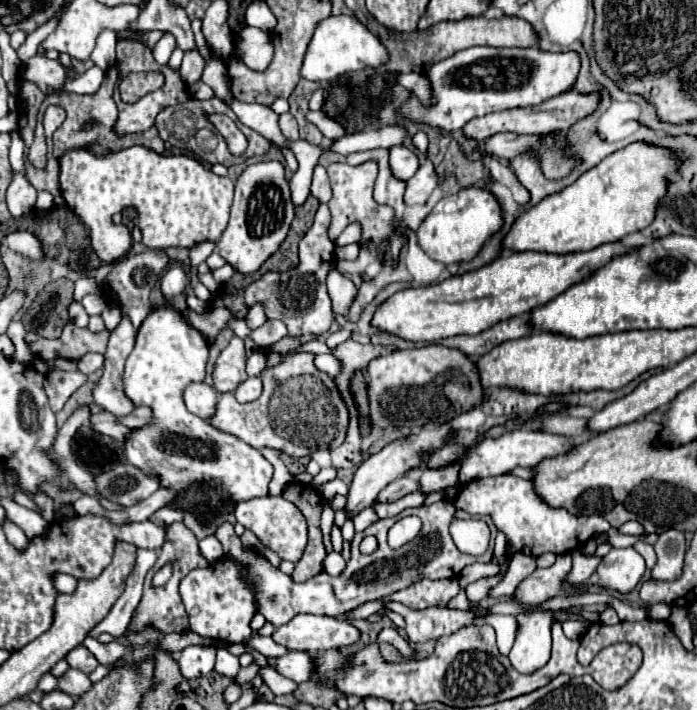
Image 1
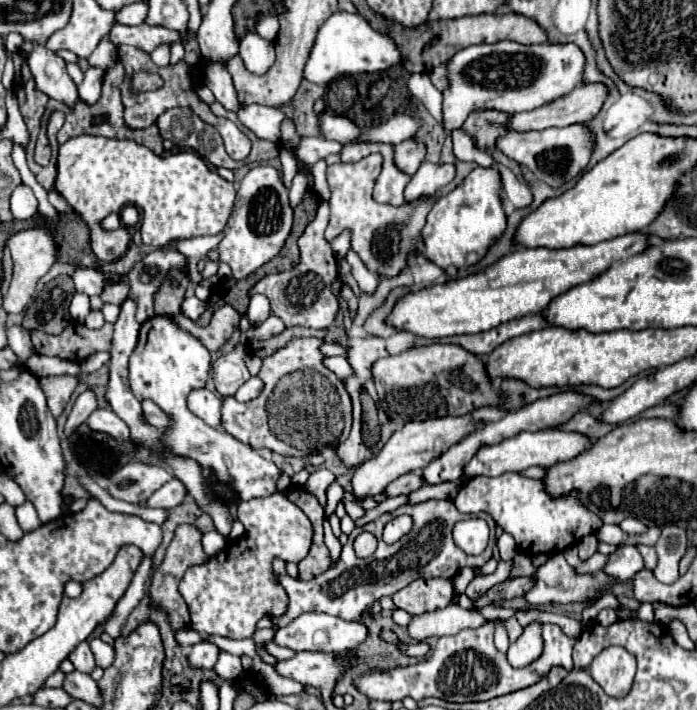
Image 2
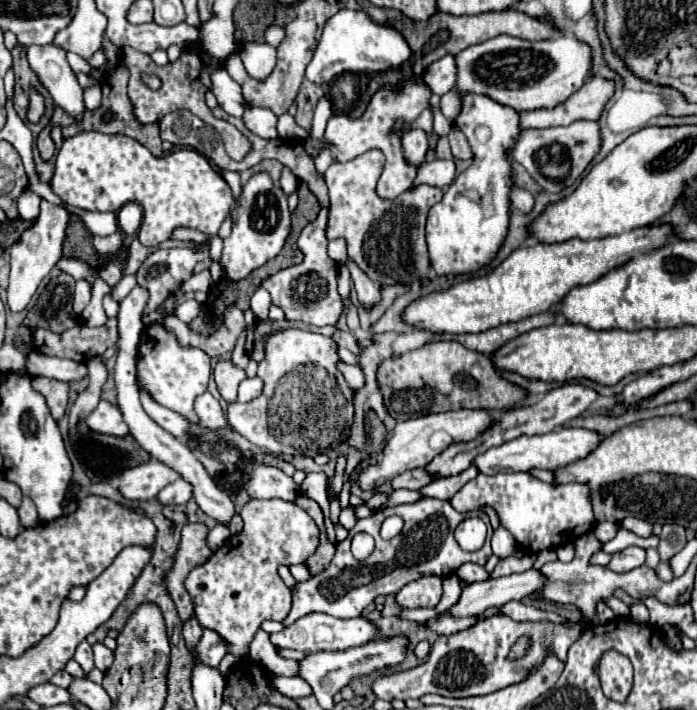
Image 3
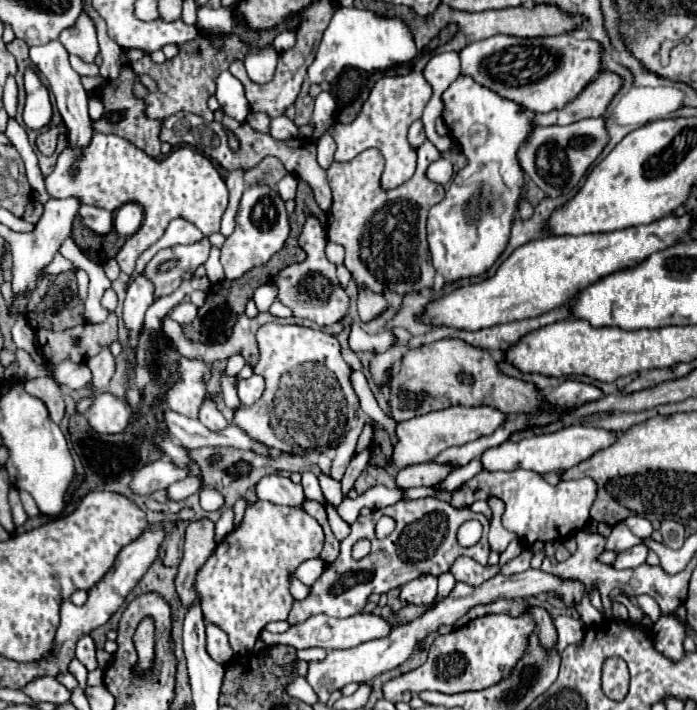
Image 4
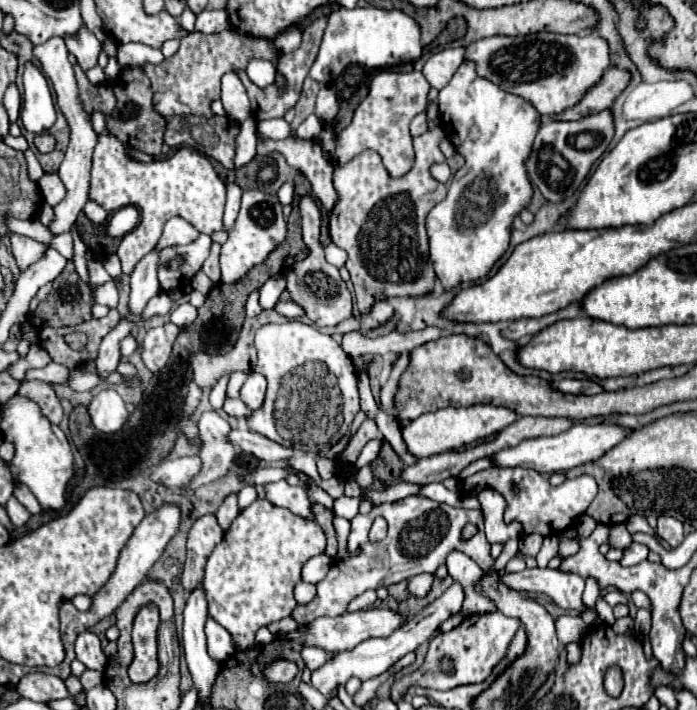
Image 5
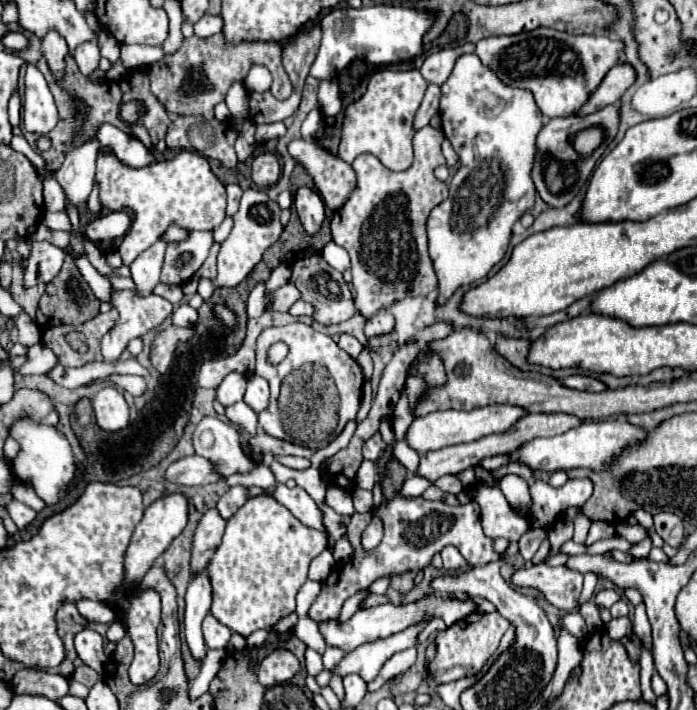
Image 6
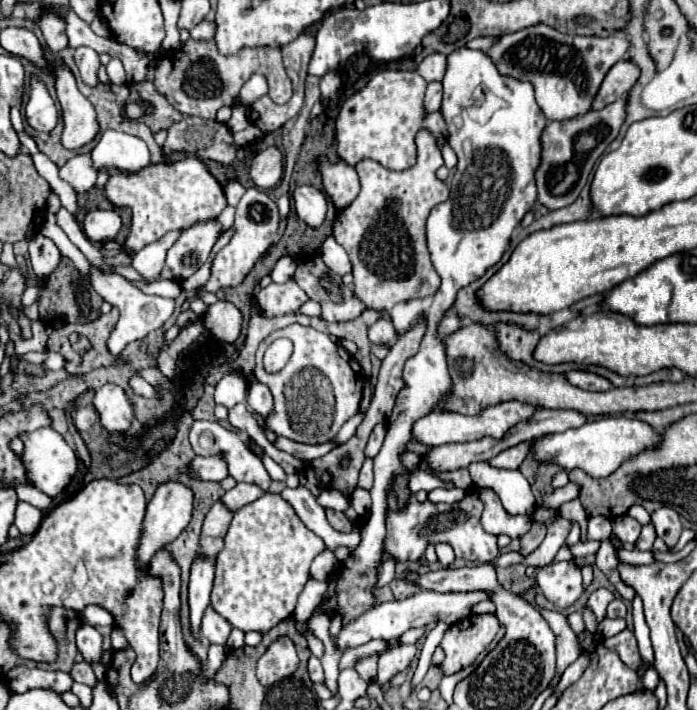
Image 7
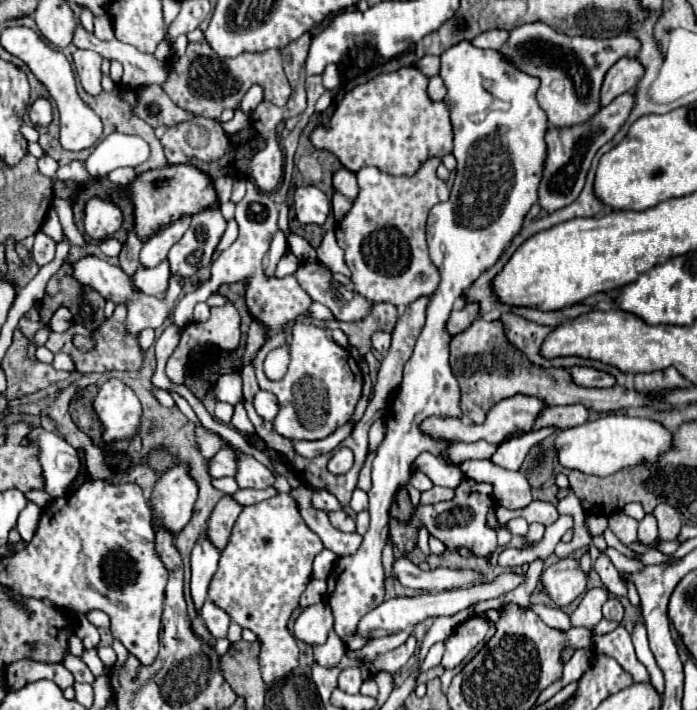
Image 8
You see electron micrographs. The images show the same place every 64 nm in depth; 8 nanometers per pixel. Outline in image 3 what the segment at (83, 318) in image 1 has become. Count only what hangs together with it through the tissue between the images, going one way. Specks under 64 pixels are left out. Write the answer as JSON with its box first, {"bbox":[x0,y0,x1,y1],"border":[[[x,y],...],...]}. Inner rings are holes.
{"bbox":[74,278,90,314],"border":[[[80,278],[74,290],[74,312],[80,314],[88,302],[90,302],[90,284],[86,278]]]}

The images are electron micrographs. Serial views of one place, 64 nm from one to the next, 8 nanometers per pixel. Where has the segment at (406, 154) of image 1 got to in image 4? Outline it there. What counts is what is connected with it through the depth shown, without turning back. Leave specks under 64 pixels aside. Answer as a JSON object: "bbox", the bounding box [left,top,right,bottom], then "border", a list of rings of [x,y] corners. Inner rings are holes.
{"bbox":[408,120,426,148],"border":[[[414,120],[412,126],[410,126],[410,132],[408,132],[408,140],[410,140],[412,148],[418,148],[418,144],[422,144],[424,138],[426,138],[426,134],[424,134],[422,120]]]}

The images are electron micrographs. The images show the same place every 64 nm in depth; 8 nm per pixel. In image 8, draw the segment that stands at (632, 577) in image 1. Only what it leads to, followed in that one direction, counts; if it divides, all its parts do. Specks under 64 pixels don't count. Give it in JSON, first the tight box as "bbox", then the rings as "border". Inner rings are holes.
{"bbox":[638,514,658,544],"border":[[[646,514],[642,520],[640,520],[640,526],[638,526],[638,538],[640,542],[644,544],[650,544],[658,538],[658,526],[656,526],[656,518],[652,514]]]}

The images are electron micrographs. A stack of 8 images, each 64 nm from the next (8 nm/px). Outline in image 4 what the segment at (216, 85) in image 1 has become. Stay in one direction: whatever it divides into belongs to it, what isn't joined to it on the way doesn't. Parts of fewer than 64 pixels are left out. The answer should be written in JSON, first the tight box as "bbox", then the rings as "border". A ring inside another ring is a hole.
{"bbox":[216,70,250,122],"border":[[[228,70],[218,76],[216,98],[218,98],[220,106],[222,106],[222,110],[224,110],[230,118],[234,118],[234,120],[238,120],[238,122],[244,122],[246,116],[250,114],[250,104],[248,104],[248,100],[246,100],[244,86],[242,86],[242,82],[240,82],[236,76],[232,76]]]}

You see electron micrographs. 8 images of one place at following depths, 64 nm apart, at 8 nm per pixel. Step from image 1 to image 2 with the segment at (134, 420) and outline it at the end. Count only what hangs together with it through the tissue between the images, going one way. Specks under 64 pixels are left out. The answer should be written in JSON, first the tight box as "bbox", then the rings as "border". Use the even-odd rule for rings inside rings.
{"bbox":[142,400,172,430],"border":[[[144,400],[142,402],[142,412],[144,412],[146,422],[152,424],[152,426],[156,426],[156,428],[160,428],[160,430],[168,428],[172,424],[172,418],[162,408],[158,408],[152,400]]]}

